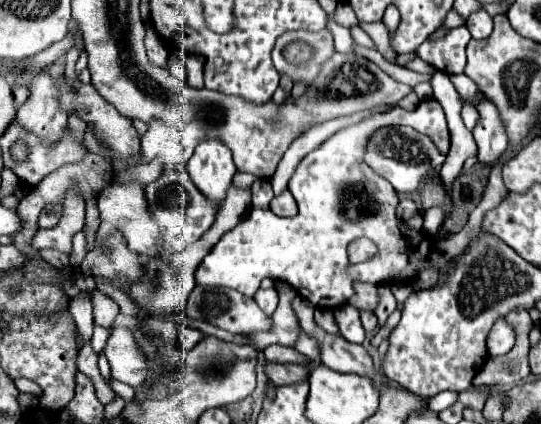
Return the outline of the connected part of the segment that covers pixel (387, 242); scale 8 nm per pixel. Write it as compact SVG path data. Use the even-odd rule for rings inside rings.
M433 98L423 100L413 112L395 106L387 114L375 114L359 124L339 130L319 148L309 152L289 180L289 192L299 204L299 214L293 218L279 218L267 210L253 208L239 226L221 236L219 244L215 244L197 266L197 284L225 286L239 290L245 296L253 296L263 278L283 280L313 306L339 308L353 296L353 282L381 284L397 280L411 264L411 236L417 232L397 218L395 208L399 198L393 186L363 162L365 138L381 126L393 124L407 124L429 136L443 154L449 152L445 112ZM349 212L359 212L361 216L351 220L347 216ZM361 236L375 242L377 254L367 262L351 264L347 260L347 244Z

